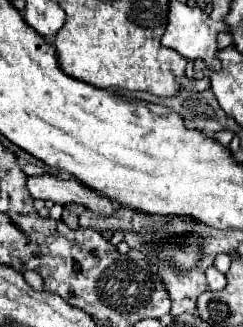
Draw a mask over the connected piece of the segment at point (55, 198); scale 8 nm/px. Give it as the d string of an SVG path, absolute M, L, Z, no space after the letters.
M44 174L44 176L32 176L28 178L28 190L32 198L50 200L54 204L82 204L84 208L90 208L94 214L100 216L114 216L116 208L114 204L104 198L102 194L96 194L88 186L80 184L78 180L60 180L56 176Z

